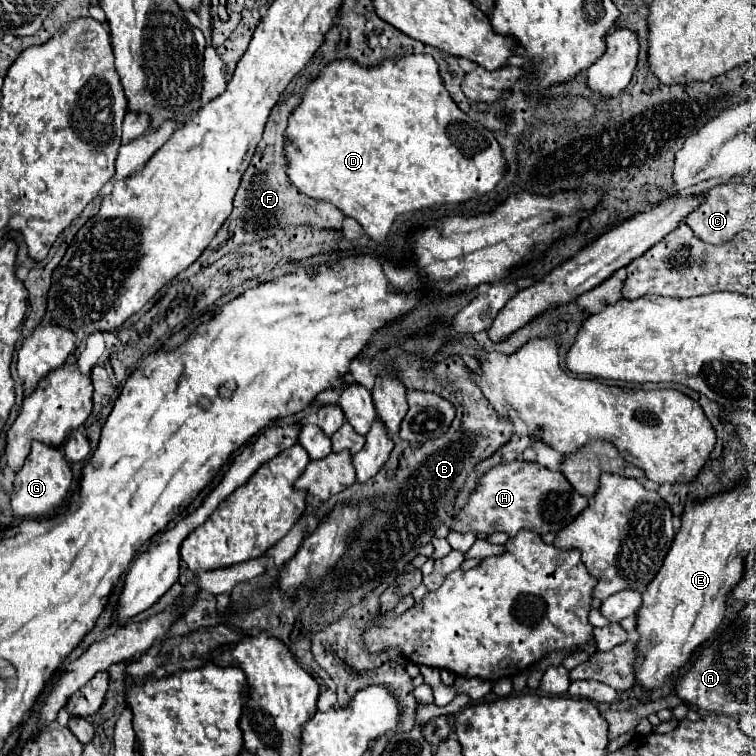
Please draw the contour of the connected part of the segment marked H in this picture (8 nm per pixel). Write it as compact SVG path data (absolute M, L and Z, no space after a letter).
M513 460L493 466L479 478L465 508L453 516L451 530L485 534L505 532L511 538L521 530L547 534L565 528L585 506L587 498L577 494L561 472L553 472L537 462Z

